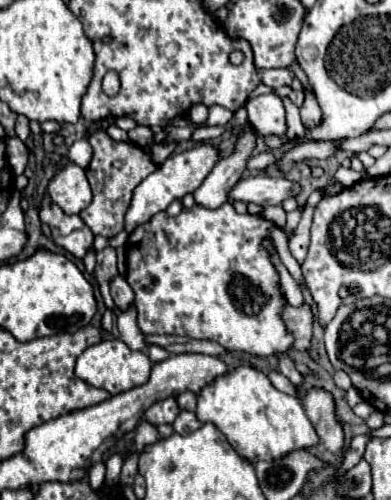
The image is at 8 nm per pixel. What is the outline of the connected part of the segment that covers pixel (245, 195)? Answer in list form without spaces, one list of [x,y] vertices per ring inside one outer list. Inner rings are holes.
[[[250,176],[240,180],[232,190],[230,198],[240,202],[254,202],[260,206],[280,206],[286,198],[298,196],[302,192],[302,186],[294,180],[288,180],[284,176],[272,178],[272,176]]]

